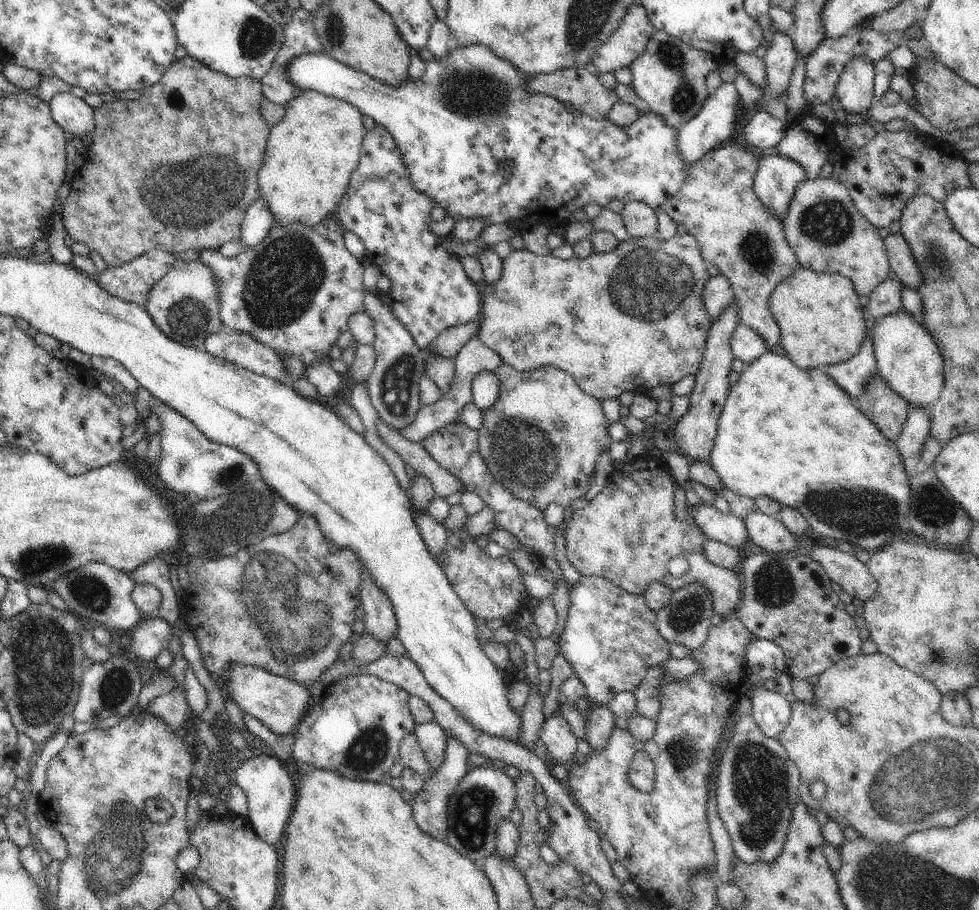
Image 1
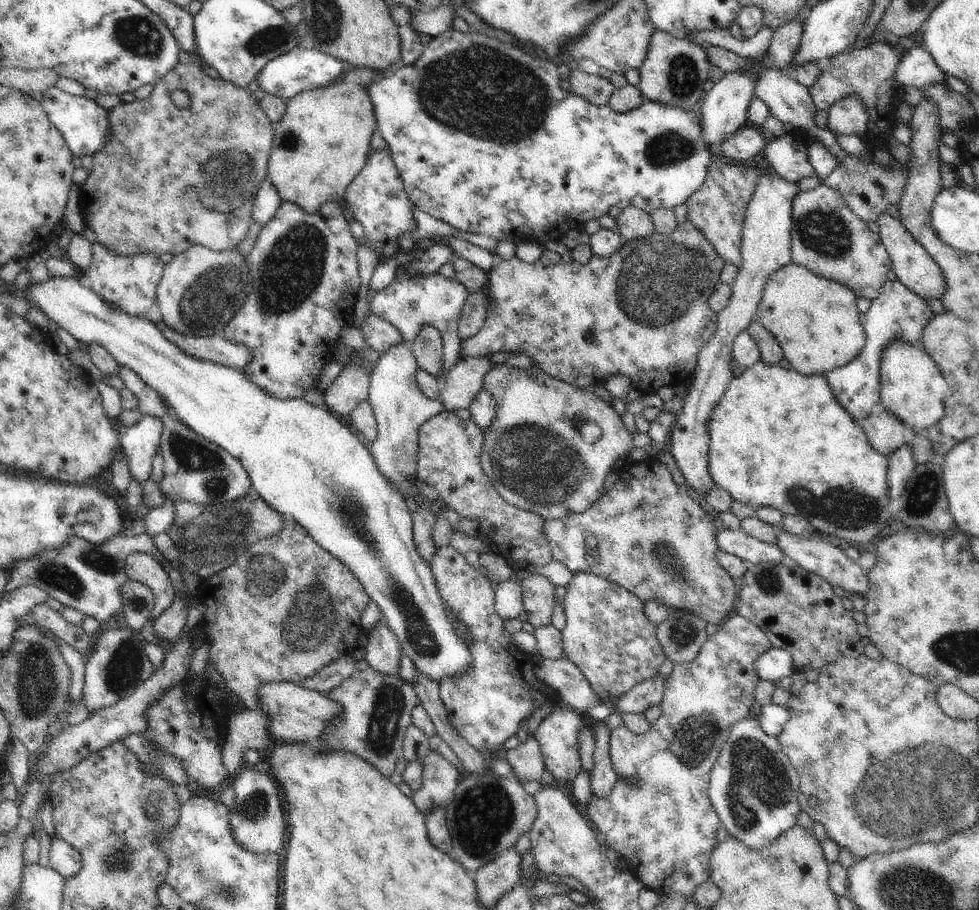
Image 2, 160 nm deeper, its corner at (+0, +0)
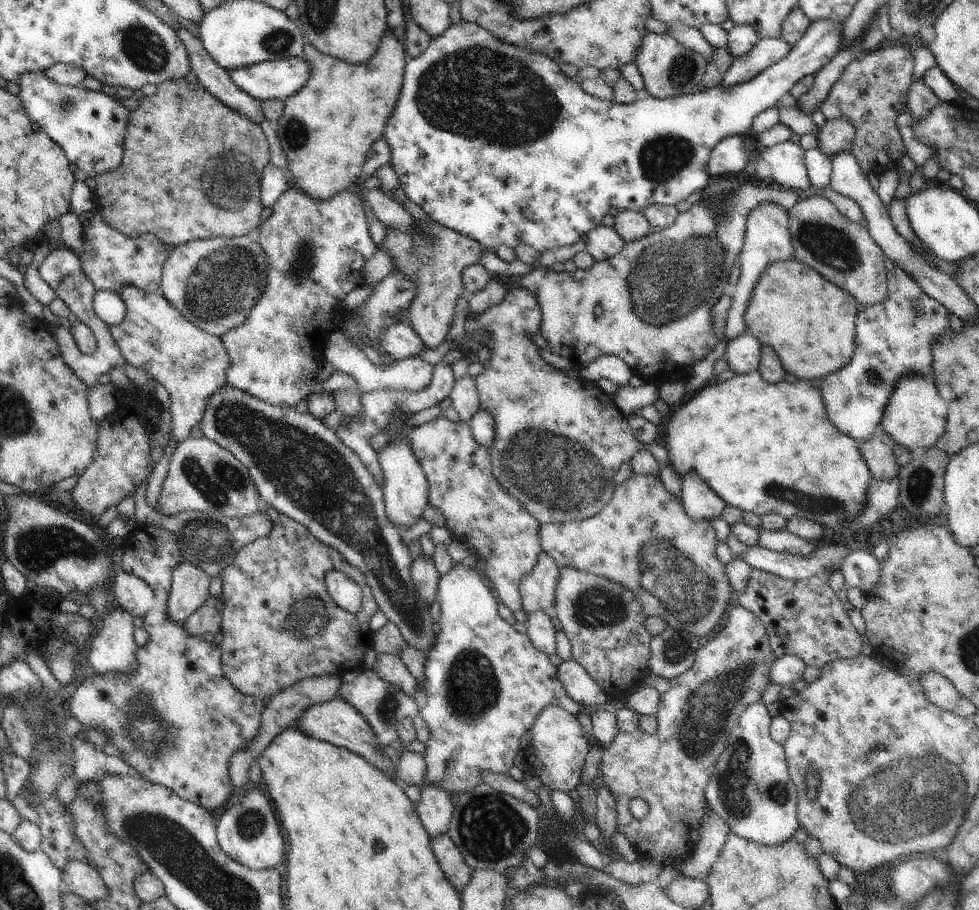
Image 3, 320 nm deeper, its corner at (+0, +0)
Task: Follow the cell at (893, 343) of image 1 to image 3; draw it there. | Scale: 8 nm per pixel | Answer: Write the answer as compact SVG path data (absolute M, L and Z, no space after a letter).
M906 375L895 384L878 429L894 444L903 446L910 452L916 448L931 449L944 434L948 411L947 402L939 395L937 386L932 384L932 377Z

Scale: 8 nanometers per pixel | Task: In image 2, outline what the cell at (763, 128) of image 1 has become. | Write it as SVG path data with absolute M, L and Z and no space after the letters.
M744 126L718 146L715 152L735 160L736 164L748 164L756 154L763 152L766 143L768 141L762 131Z

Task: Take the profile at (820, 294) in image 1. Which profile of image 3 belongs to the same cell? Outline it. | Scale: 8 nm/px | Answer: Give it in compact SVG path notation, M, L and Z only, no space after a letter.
M795 258L788 259L785 261L771 262L765 268L765 271L760 275L756 286L753 288L752 296L750 297L748 306L745 310L745 323L746 332L757 338L762 345L771 346L776 354L780 357L782 361L784 370L790 374L797 376L799 379L806 379L807 381L813 381L816 379L822 380L826 378L829 374L838 372L841 368L844 368L853 357L853 352L855 351L855 328L856 321L859 312L856 310L858 308L857 300L843 288L836 286L833 282L826 280L819 272L807 264L797 261Z

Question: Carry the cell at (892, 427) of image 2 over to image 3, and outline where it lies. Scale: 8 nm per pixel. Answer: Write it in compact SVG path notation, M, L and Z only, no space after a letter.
M874 433L861 446L861 455L867 462L871 478L877 481L891 481L899 472L900 464L893 451L894 442L884 433Z

